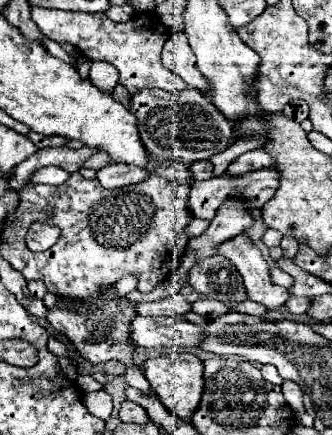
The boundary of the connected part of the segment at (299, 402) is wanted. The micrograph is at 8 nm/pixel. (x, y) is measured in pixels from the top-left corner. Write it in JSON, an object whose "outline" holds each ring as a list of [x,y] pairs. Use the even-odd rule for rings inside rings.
{"outline":[[[283,380],[281,390],[283,390],[283,396],[285,396],[287,404],[297,412],[297,418],[301,418],[305,408],[303,408],[303,392],[301,392],[299,384],[291,382],[291,380]]]}

